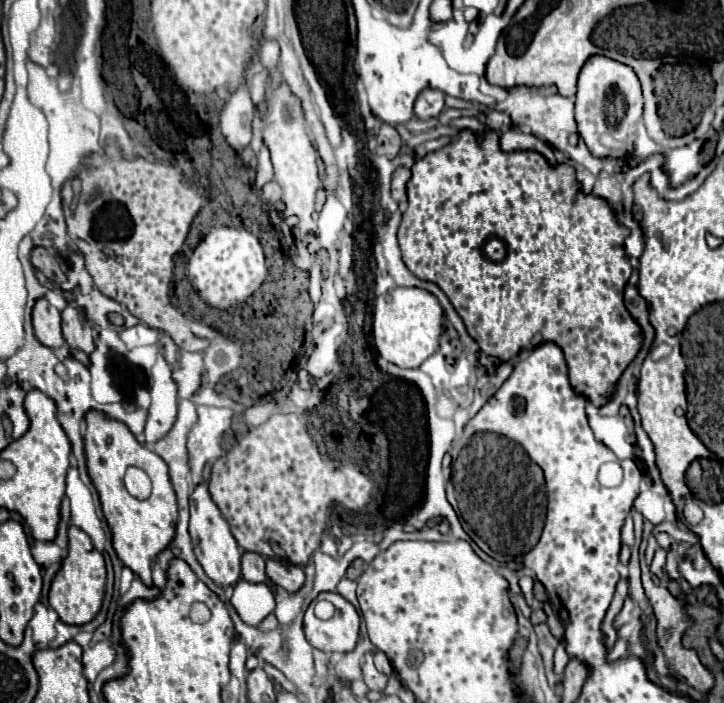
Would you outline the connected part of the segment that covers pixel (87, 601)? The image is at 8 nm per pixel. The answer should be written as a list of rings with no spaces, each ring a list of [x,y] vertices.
[[[70,527],[68,539],[68,555],[50,587],[50,607],[58,613],[60,621],[68,625],[84,625],[100,613],[106,585],[106,563],[102,553],[94,549],[90,537],[82,529]]]

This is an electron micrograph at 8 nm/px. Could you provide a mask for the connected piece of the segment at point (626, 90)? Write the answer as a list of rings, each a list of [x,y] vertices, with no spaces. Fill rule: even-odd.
[[[594,55],[586,61],[578,77],[576,93],[576,123],[578,133],[586,141],[594,157],[632,157],[636,127],[642,117],[642,89],[636,73],[614,59]],[[600,137],[608,137],[610,143],[602,143]]]

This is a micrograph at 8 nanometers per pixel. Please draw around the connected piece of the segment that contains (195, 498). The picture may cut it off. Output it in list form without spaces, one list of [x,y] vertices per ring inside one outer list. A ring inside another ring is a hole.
[[[206,483],[198,485],[190,495],[190,537],[194,553],[204,573],[220,587],[234,587],[242,579],[242,549],[238,547],[234,535],[230,533],[228,523],[220,515],[216,503],[210,499]]]

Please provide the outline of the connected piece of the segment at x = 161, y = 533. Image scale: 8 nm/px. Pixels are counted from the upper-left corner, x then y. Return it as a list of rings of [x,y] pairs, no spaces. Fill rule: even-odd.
[[[90,411],[86,417],[86,433],[84,433],[84,451],[86,451],[86,467],[88,475],[100,495],[104,517],[112,529],[112,545],[120,561],[132,569],[146,587],[152,587],[152,561],[156,561],[158,553],[162,553],[176,533],[176,493],[172,489],[168,477],[168,465],[154,451],[148,451],[144,445],[136,441],[130,429],[120,423],[106,419],[98,411]],[[112,439],[112,443],[108,443]],[[134,465],[148,473],[152,481],[152,495],[144,501],[134,499],[124,487],[124,473]]]

